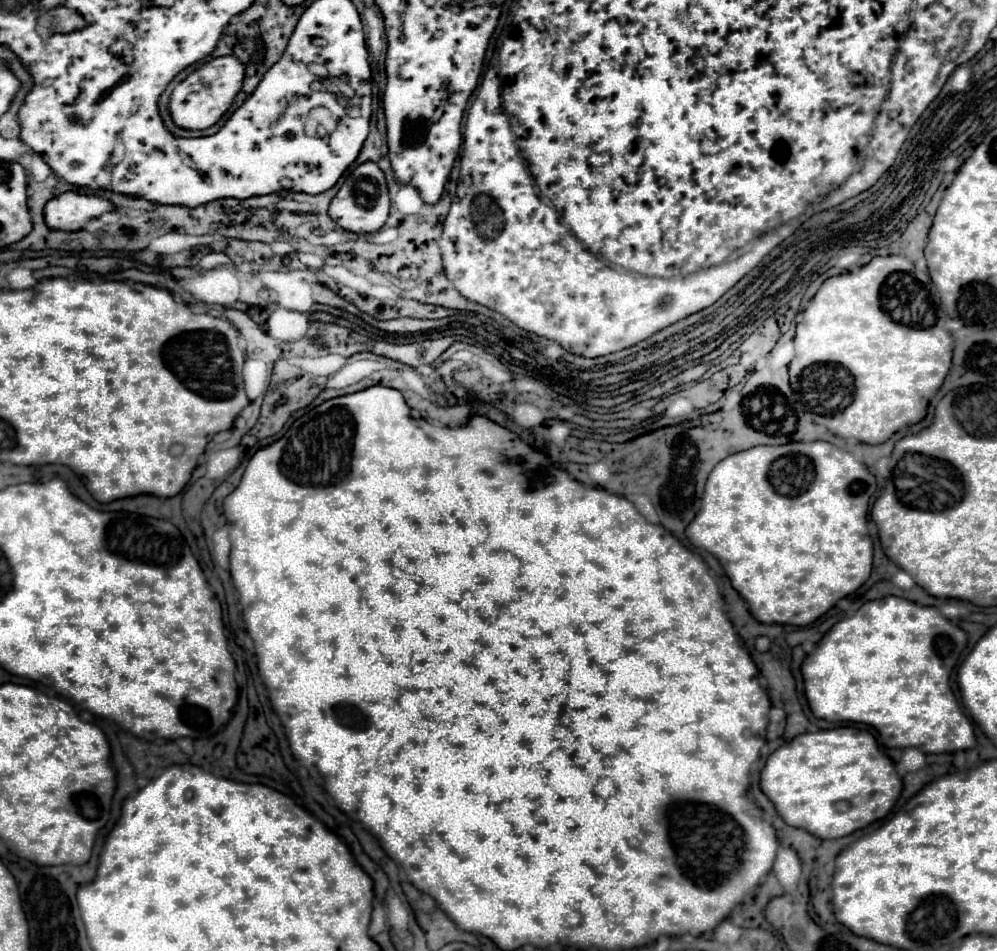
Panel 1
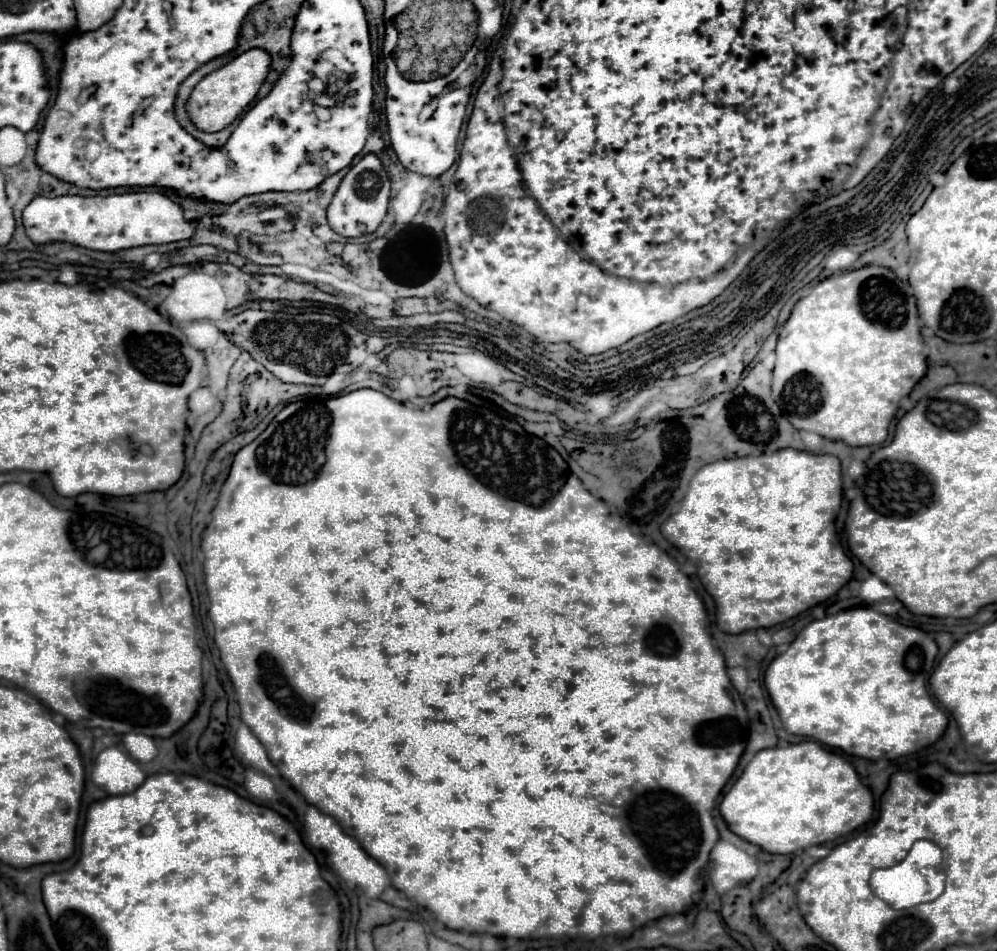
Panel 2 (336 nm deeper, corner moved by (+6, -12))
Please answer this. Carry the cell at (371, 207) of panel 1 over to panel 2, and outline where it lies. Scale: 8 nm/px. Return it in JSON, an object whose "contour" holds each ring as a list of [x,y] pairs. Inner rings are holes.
{"contour":[[[366,154],[342,178],[342,184],[328,206],[328,224],[336,234],[346,236],[346,238],[372,234],[382,224],[388,212],[388,200],[390,200],[388,174],[376,154]]]}

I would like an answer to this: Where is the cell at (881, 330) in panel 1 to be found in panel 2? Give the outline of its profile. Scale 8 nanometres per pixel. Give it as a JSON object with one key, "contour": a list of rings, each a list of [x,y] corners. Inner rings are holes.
{"contour":[[[864,266],[864,268],[858,268],[858,270],[828,276],[826,280],[812,286],[810,292],[796,302],[790,318],[786,320],[786,324],[782,326],[780,336],[778,336],[776,366],[774,366],[774,378],[772,378],[772,396],[774,396],[776,404],[780,406],[780,410],[784,412],[784,416],[790,420],[790,424],[798,430],[816,432],[824,438],[842,440],[850,446],[878,446],[888,436],[888,424],[894,418],[900,400],[910,394],[910,390],[916,386],[916,382],[924,374],[926,374],[926,356],[924,356],[924,340],[922,340],[922,334],[920,334],[918,310],[914,310],[910,300],[904,296],[900,280],[892,270],[882,268],[882,266]]]}

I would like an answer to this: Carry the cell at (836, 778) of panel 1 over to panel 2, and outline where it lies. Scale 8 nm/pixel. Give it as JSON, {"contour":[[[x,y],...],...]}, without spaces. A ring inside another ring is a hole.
{"contour":[[[800,742],[786,748],[776,746],[760,750],[720,802],[720,814],[728,830],[772,854],[794,854],[796,850],[806,850],[810,846],[842,838],[866,824],[872,816],[872,808],[872,794],[860,782],[852,764],[818,742]]]}

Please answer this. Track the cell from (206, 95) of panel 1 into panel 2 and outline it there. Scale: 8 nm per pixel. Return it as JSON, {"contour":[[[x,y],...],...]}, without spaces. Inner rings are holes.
{"contour":[[[246,50],[220,70],[208,74],[192,92],[188,100],[188,114],[190,120],[204,132],[218,132],[232,124],[244,110],[246,106],[256,98],[260,86],[266,80],[266,74],[270,72],[270,54],[266,50]]]}

